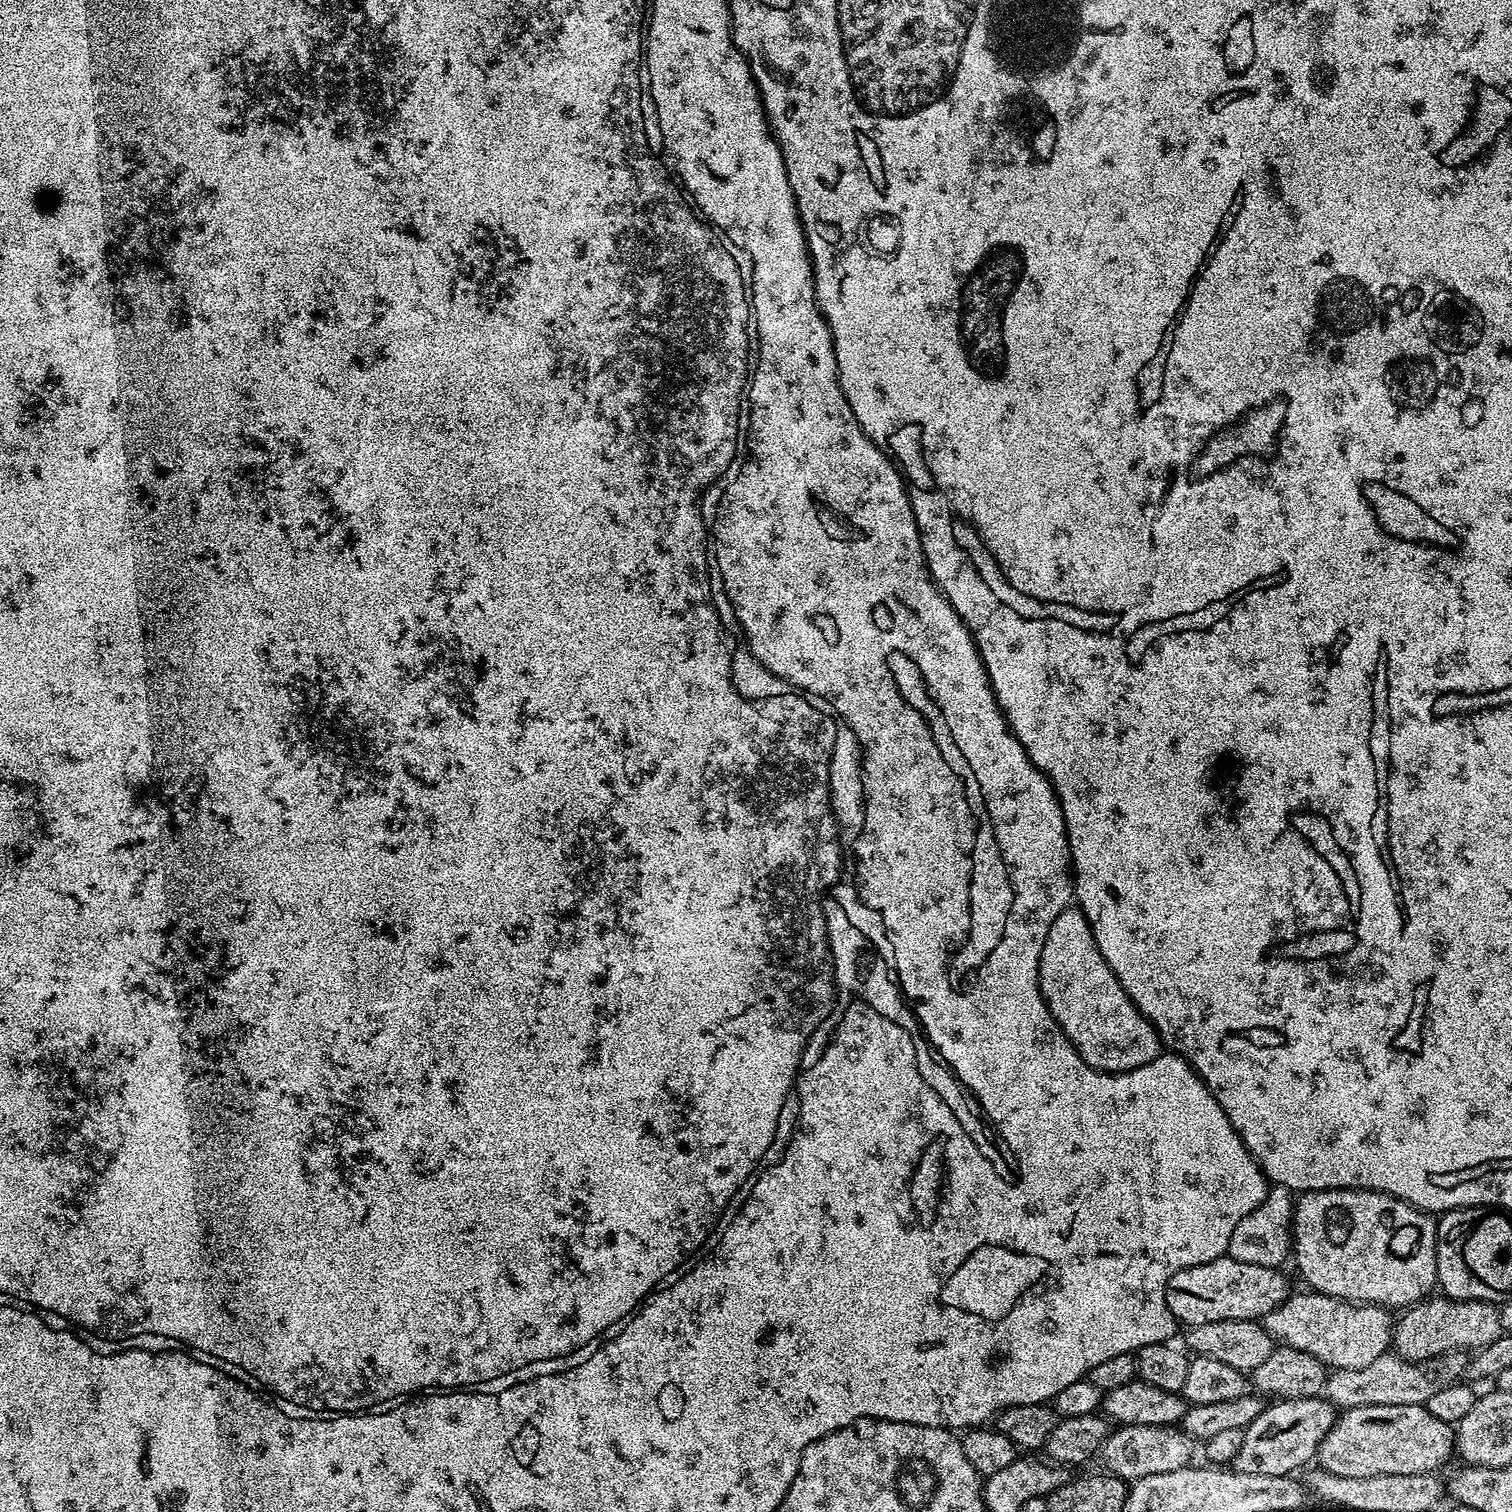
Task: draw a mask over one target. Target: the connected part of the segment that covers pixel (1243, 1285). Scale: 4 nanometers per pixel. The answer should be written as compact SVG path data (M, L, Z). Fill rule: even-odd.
M1225 1254L1214 1262L1178 1270L1166 1286L1166 1306L1173 1314L1173 1321L1181 1320L1184 1326L1223 1320L1259 1321L1290 1295L1288 1280L1282 1273L1280 1268L1250 1266L1250 1262L1238 1262Z

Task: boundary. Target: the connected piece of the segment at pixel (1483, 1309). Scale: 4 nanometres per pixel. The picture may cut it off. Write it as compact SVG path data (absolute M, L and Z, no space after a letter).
M1427 1297L1401 1313L1393 1327L1393 1349L1404 1360L1420 1363L1448 1352L1479 1350L1504 1334L1500 1308L1481 1300L1452 1300Z

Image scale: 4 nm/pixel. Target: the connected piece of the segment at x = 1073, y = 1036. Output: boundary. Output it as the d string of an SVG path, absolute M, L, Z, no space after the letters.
M1079 907L1065 908L1054 922L1042 946L1040 993L1078 1054L1100 1072L1129 1072L1154 1062L1162 1045L1156 1028L1134 1006L1094 942L1088 920Z

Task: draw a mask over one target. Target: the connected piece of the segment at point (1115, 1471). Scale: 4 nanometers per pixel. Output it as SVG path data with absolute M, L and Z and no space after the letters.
M1123 1425L1111 1431L1098 1451L1098 1459L1104 1463L1103 1471L1109 1476L1125 1482L1150 1478L1150 1474L1166 1474L1182 1470L1193 1463L1198 1456L1198 1444L1179 1427L1162 1425Z

